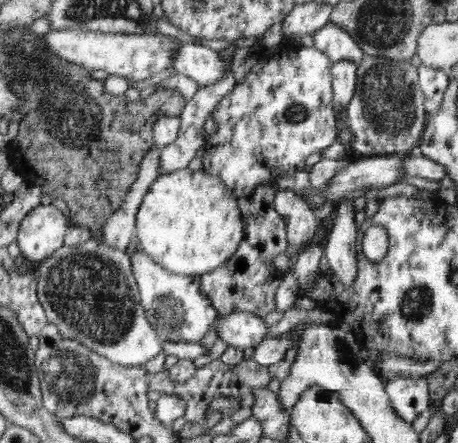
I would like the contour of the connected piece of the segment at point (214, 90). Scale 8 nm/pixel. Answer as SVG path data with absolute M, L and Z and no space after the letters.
M232 72L229 73L223 81L215 83L215 85L198 87L195 95L186 102L183 106L181 115L179 115L181 120L181 131L179 131L177 141L169 145L167 148L160 150L159 165L157 165L157 167L159 167L159 169L157 169L157 177L188 169L189 163L197 157L197 151L206 149L208 141L205 123L209 121L211 111L217 109L217 103L221 103L223 97L227 97L229 91L233 91L235 85L236 80L234 79Z

